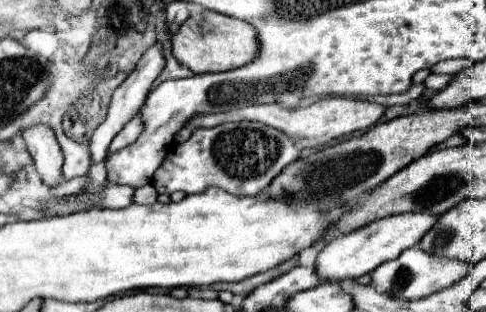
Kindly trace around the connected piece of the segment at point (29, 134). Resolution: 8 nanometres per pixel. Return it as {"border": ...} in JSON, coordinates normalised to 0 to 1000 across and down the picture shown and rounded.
{"border":[[[68,401],[68,407],[47,413],[43,433],[56,458],[56,478],[72,516],[76,548],[84,554],[88,587],[101,599],[117,593],[117,580],[126,567],[130,497],[126,497],[109,413],[97,401]]]}

